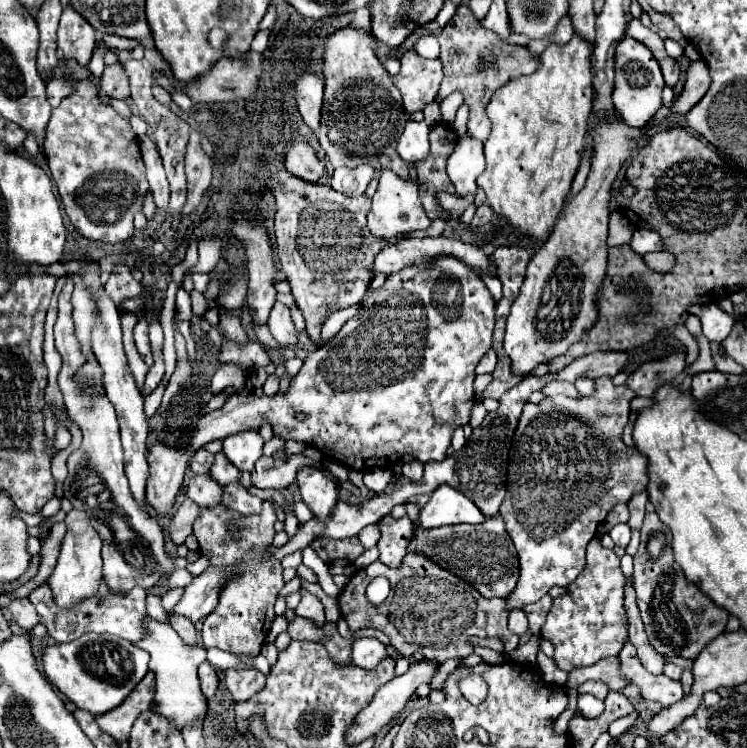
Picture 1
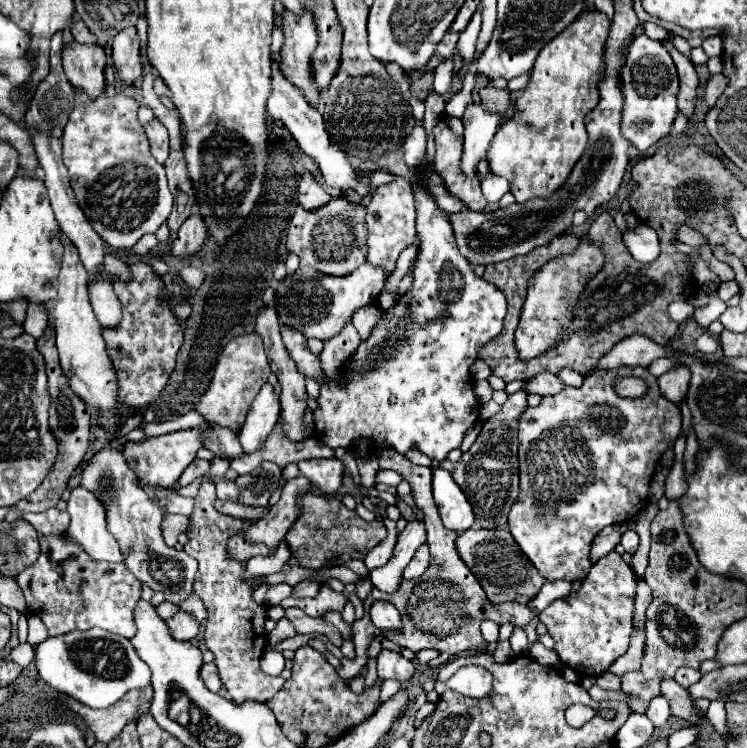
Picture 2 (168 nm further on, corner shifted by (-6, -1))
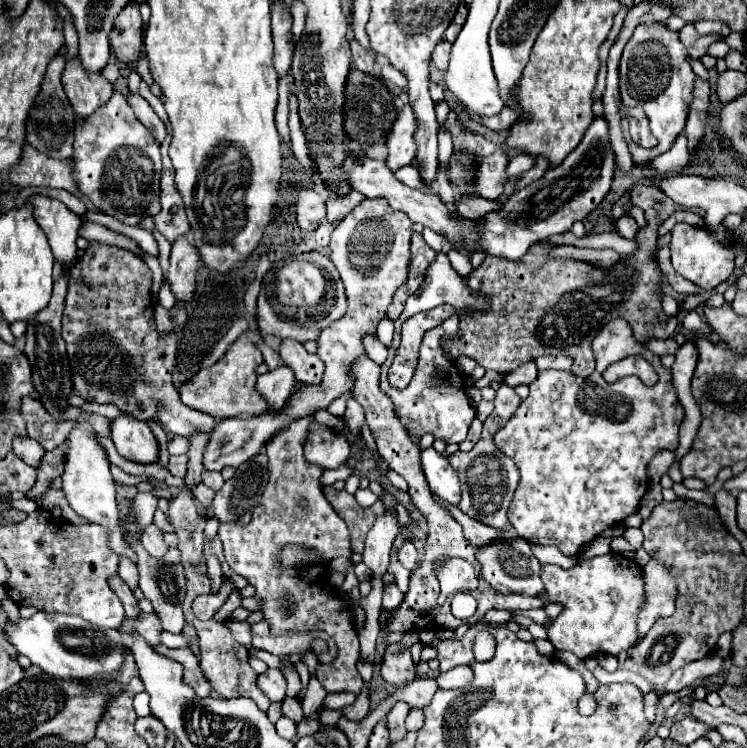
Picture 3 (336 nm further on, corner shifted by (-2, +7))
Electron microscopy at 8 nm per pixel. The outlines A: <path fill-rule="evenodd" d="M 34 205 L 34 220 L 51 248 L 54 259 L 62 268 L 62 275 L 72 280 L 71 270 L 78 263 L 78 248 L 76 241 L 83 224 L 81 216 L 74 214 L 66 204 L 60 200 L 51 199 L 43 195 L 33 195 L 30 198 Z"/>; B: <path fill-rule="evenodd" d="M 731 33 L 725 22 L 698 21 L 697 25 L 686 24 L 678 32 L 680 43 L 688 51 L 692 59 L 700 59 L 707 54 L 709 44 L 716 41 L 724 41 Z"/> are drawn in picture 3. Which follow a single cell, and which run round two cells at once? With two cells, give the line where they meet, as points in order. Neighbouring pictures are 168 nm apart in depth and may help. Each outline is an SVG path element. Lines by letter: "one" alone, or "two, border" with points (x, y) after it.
A: one
B: two, border (696, 26), (696, 30), (700, 34), (716, 34), (721, 40)

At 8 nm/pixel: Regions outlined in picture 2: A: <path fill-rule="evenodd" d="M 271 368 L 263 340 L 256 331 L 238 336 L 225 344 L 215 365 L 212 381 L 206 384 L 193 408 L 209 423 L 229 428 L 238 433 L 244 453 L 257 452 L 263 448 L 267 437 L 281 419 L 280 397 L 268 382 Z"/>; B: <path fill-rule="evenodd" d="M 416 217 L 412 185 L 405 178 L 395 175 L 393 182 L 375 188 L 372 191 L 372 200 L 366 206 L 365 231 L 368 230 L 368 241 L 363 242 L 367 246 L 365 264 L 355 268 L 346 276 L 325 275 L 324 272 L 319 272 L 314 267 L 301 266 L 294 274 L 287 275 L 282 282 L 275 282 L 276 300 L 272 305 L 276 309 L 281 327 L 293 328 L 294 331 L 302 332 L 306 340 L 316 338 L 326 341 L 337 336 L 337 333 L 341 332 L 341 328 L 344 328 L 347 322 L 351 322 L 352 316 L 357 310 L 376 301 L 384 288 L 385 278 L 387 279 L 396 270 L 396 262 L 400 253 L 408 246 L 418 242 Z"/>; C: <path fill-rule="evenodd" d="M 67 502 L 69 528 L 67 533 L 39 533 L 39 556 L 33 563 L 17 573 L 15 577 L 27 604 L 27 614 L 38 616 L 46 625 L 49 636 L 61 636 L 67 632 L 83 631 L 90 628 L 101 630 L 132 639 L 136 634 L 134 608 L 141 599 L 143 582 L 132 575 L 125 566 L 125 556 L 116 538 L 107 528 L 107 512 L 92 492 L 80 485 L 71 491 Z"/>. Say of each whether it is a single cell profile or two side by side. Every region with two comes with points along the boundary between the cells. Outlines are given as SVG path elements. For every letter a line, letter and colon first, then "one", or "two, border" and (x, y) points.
A: two, border (267, 382), (255, 394), (244, 416), (244, 423), (237, 432)
B: two, border (365, 263), (381, 267), (385, 277)
C: two, border (68, 533), (68, 536), (78, 543), (91, 558), (123, 563)

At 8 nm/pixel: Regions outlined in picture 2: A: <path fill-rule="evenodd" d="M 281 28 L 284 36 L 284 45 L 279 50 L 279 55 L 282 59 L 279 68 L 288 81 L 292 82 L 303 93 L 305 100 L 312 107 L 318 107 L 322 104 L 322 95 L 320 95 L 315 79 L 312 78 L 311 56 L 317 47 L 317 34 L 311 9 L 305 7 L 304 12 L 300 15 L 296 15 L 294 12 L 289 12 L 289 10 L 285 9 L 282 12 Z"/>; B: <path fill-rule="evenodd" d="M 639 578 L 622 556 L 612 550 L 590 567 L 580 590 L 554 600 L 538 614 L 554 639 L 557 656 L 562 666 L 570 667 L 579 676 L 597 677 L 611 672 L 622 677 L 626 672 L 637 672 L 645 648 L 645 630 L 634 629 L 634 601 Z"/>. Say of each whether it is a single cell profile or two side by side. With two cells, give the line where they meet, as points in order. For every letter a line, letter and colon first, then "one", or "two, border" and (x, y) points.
A: one
B: two, border (634, 629), (631, 632), (627, 649), (609, 666), (608, 670)

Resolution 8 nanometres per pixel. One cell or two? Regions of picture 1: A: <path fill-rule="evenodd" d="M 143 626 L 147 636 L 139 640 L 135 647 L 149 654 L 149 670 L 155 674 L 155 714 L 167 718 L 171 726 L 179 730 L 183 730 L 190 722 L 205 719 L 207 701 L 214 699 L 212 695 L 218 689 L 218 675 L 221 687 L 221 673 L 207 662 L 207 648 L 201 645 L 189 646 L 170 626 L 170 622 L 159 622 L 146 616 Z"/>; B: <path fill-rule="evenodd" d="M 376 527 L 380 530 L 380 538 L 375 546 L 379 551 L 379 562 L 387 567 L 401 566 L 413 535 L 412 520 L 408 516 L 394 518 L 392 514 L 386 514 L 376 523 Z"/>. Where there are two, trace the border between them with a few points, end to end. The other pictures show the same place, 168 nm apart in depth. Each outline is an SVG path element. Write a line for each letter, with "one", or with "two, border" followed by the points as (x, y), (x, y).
A: two, border (206, 662), (203, 661), (198, 666), (197, 674), (199, 687), (207, 700)
B: one

